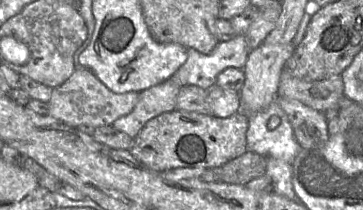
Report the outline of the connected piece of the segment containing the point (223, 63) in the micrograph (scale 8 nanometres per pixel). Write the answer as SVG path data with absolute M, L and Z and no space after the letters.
M245 35L219 43L207 55L188 48L186 62L170 79L180 87L193 85L209 89L215 85L217 76L223 70L243 69L249 53Z

